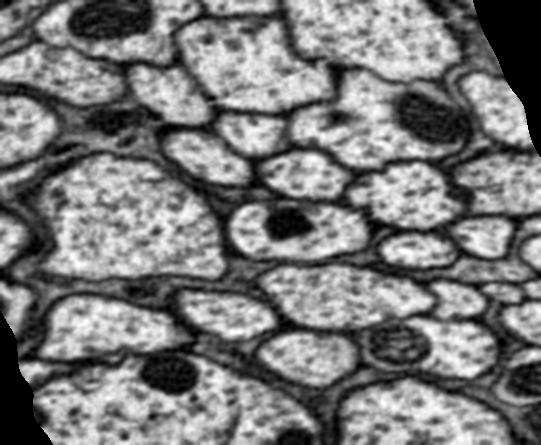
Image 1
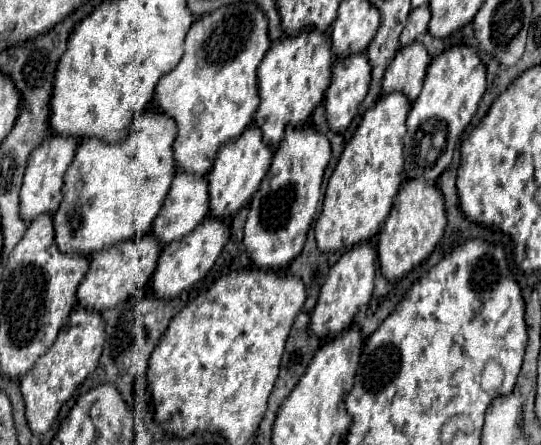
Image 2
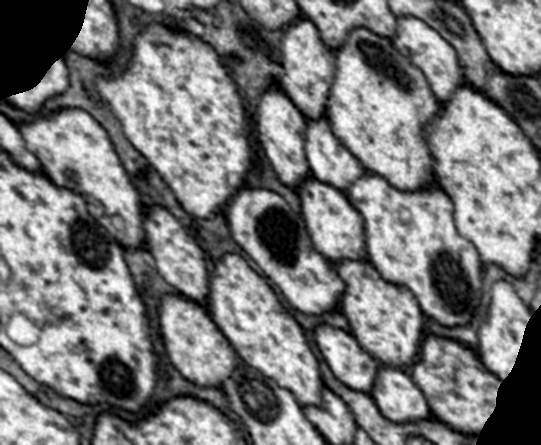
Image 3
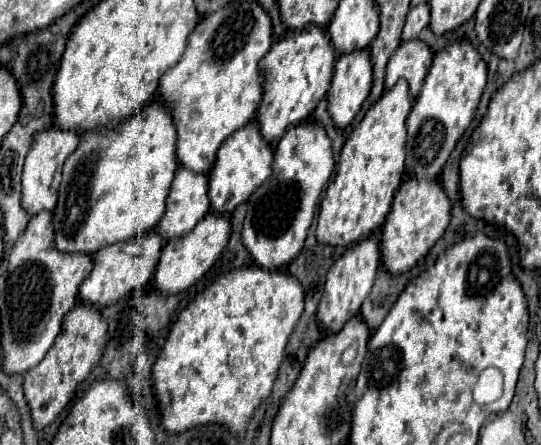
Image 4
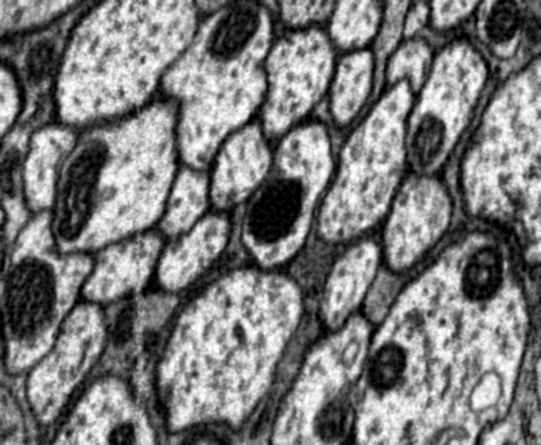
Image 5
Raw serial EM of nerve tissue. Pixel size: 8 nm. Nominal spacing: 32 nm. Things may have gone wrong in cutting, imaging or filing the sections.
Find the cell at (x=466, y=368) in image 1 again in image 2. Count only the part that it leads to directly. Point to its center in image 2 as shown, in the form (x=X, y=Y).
(x=455, y=83)

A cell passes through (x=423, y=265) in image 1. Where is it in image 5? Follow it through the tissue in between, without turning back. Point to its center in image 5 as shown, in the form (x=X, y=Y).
(x=349, y=92)

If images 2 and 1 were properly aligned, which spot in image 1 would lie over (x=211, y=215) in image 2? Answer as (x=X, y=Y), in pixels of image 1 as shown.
(x=258, y=164)

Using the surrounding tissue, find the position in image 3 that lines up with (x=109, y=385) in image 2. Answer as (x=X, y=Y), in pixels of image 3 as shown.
(x=214, y=0)

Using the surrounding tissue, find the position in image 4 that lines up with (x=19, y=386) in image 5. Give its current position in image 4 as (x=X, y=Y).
(x=19, y=386)

